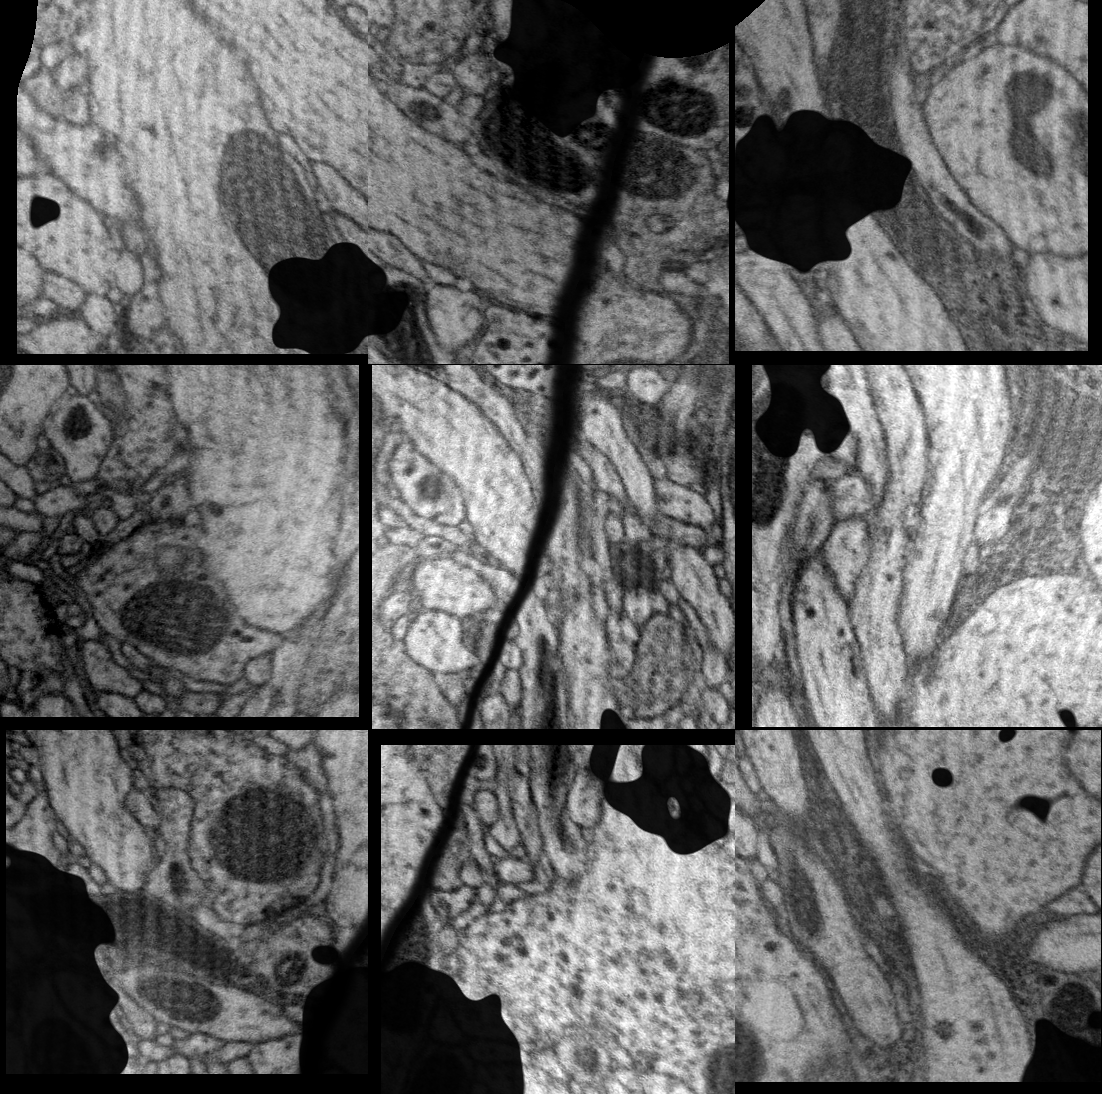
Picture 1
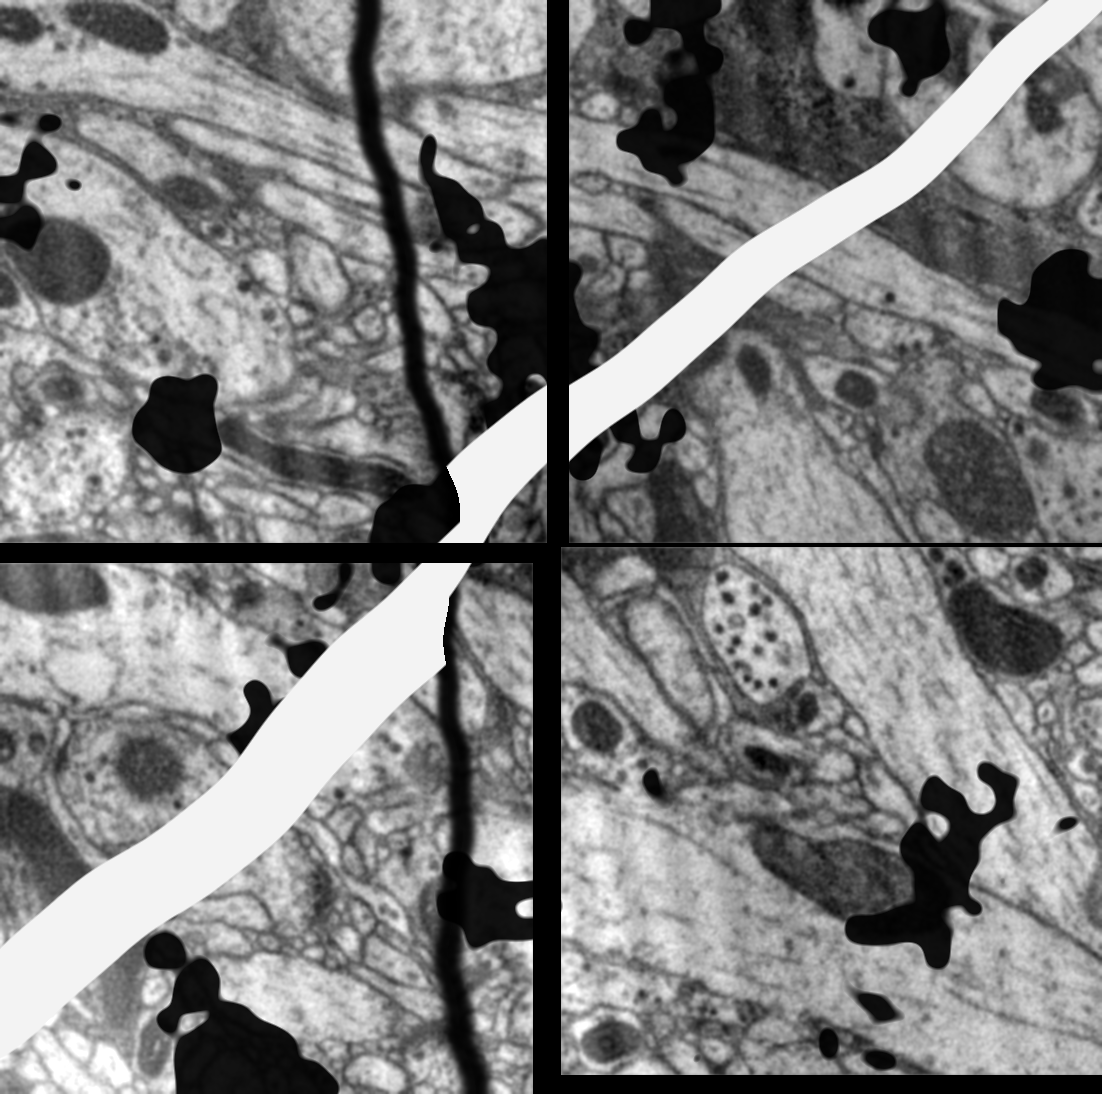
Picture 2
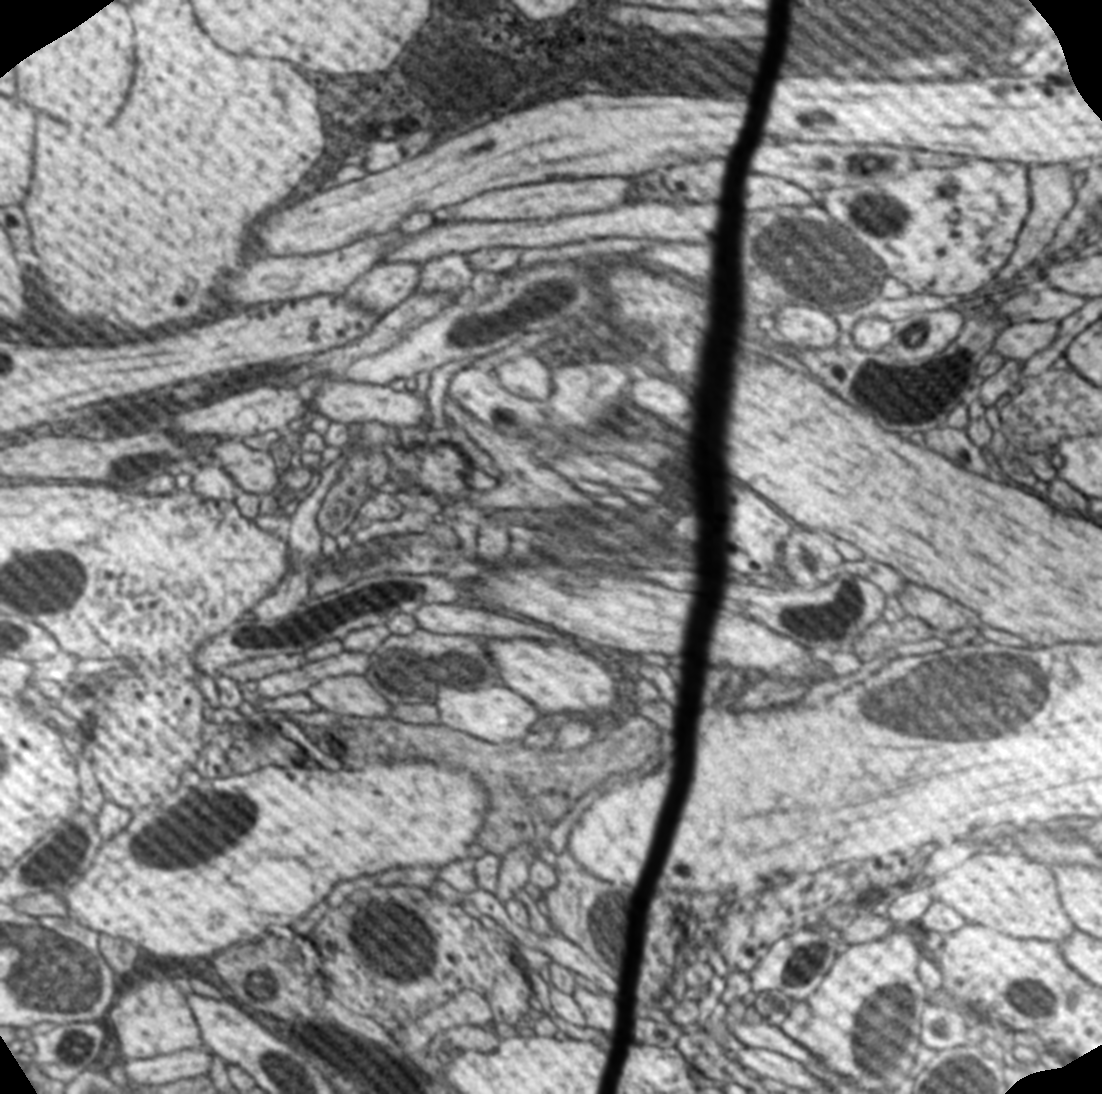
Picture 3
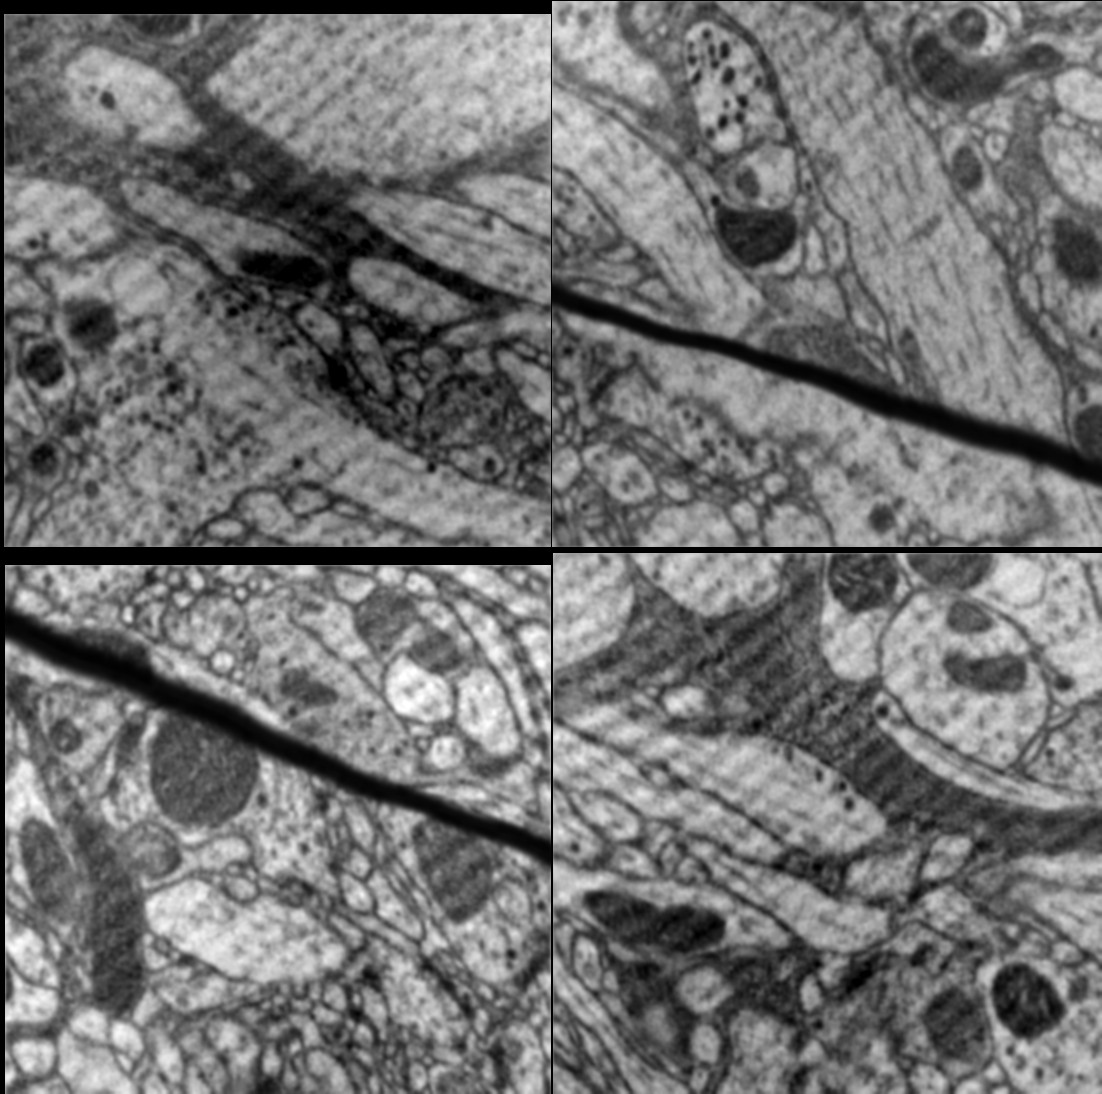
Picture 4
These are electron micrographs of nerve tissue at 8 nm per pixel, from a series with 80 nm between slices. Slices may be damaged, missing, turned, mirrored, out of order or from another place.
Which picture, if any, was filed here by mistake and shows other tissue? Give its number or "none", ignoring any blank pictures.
none

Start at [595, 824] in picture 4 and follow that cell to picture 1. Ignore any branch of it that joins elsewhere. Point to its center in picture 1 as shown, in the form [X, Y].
[845, 550]

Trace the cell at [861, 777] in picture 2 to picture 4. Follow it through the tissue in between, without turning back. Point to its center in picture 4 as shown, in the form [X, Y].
[863, 312]

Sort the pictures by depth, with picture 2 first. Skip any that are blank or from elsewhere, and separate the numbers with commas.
2, 3, 1, 4

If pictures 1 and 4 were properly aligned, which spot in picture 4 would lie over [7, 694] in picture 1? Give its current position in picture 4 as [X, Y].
[357, 1003]

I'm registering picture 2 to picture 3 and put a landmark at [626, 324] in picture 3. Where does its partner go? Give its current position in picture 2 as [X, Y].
[724, 389]

